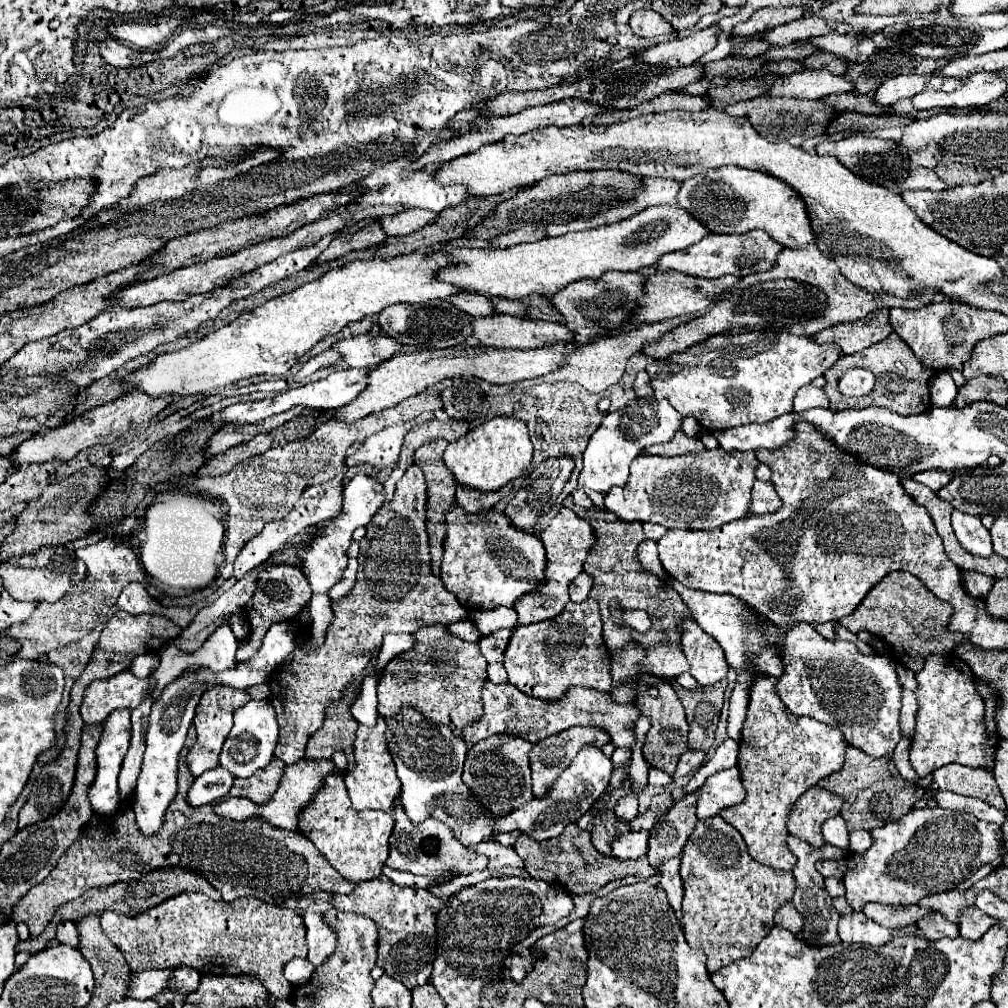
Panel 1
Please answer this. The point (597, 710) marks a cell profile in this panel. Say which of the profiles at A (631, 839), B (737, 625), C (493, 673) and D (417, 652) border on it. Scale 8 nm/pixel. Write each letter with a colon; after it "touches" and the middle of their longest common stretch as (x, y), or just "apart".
A: apart
B: apart
C: touches (497, 682)
D: touches (482, 709)

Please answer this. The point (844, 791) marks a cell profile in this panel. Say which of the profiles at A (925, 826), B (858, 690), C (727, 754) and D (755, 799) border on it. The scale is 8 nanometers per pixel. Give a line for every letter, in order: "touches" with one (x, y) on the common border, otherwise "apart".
A: touches (893, 820)
B: touches (868, 754)
C: apart
D: touches (835, 770)

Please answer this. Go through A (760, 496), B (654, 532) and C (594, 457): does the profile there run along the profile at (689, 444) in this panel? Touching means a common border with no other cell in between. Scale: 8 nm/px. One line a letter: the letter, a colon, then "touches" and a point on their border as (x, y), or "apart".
A: apart
B: apart
C: touches (660, 443)

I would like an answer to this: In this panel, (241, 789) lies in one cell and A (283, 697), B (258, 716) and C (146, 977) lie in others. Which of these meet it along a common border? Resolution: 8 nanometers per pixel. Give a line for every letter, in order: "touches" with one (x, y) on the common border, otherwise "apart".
A: touches (280, 760)
B: touches (256, 771)
C: apart

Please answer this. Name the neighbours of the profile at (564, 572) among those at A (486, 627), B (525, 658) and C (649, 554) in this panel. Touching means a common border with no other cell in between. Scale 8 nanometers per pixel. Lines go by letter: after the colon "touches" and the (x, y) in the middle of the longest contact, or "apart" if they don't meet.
A: touches (517, 616)
B: touches (547, 618)
C: apart

